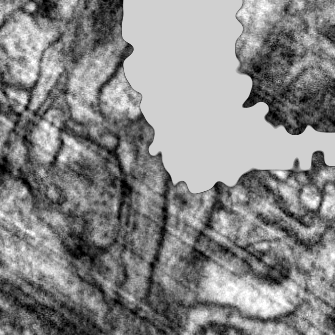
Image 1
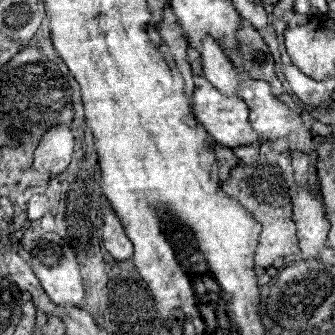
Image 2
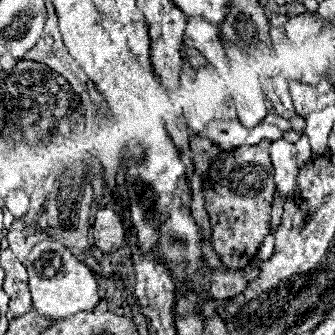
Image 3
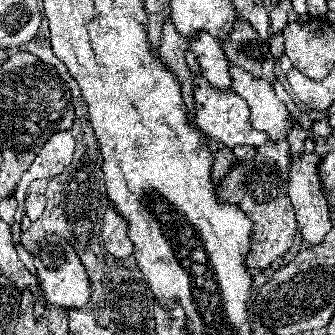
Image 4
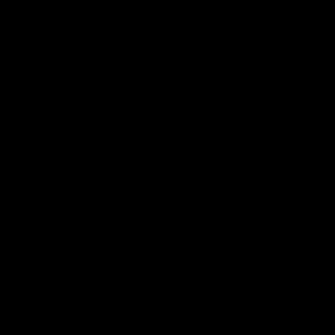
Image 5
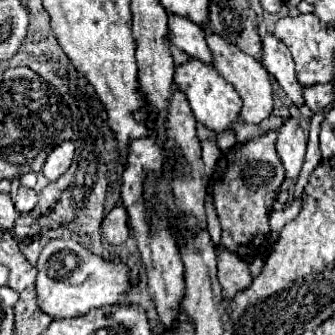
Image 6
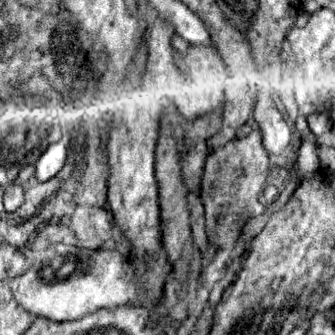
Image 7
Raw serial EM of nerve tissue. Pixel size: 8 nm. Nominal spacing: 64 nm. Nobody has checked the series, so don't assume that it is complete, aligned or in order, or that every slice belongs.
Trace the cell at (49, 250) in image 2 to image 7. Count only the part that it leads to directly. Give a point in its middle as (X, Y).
(67, 283)

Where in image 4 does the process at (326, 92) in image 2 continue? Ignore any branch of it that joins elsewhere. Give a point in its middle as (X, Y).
(319, 96)

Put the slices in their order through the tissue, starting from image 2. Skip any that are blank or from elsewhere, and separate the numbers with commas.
2, 4, 3, 6, 1, 7

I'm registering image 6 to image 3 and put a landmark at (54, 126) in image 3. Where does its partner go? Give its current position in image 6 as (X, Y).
(43, 127)

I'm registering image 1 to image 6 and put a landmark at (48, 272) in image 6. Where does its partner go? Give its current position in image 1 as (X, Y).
(286, 272)

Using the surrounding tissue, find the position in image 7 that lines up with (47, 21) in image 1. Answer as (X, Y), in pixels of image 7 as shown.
(297, 20)

